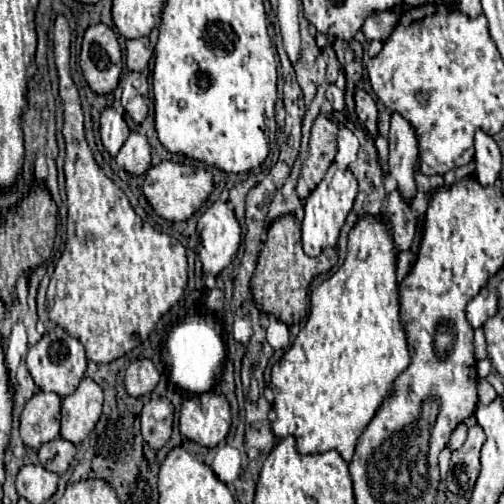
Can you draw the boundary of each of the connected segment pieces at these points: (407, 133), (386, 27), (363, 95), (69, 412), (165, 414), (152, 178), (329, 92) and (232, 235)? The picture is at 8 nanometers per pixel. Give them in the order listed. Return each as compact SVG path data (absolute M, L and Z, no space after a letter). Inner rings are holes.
M392 113L390 119L390 175L398 181L398 191L406 201L412 201L416 195L414 183L414 161L418 159L418 139L412 125Z
M378 11L378 13L372 13L364 21L362 31L368 41L374 41L374 39L386 41L390 37L392 29L396 27L398 19L400 19L400 13L396 13L396 11Z
M356 89L354 99L356 99L356 115L358 115L360 123L374 129L376 127L376 115L378 115L374 97L368 95L364 89Z
M84 377L78 389L62 399L62 429L60 435L66 441L78 445L96 427L102 415L102 389L88 377Z
M166 397L150 399L142 409L142 437L152 449L162 449L172 433L174 407Z
M162 161L146 173L142 193L152 205L154 213L166 221L186 221L212 193L212 173L204 165L184 165L176 161Z
M334 83L326 89L326 99L334 111L344 111L344 91L338 89Z
M216 201L201 215L197 229L200 237L197 254L203 271L218 275L232 263L240 247L242 231L232 207Z

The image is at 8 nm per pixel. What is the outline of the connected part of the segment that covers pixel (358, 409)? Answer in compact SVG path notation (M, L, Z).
M360 215L348 235L346 261L330 279L312 289L308 321L296 335L292 347L272 369L272 391L276 397L276 421L272 421L272 431L278 439L294 435L302 455L336 449L344 461L350 461L358 437L390 395L396 377L410 365L406 331L400 319L396 255L390 223L380 215Z

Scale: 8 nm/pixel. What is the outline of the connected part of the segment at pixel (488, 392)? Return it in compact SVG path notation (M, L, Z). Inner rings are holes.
M478 379L478 403L488 405L490 401L496 399L496 391L494 387L486 381L486 379Z

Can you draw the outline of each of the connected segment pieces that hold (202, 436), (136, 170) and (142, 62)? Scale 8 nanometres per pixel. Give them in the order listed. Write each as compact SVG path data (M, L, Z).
M222 393L192 395L182 401L180 433L182 437L204 445L216 447L230 431L230 405Z
M130 133L124 147L116 155L116 165L128 175L144 175L150 167L150 147L142 133Z
M130 39L126 47L126 67L130 71L146 71L150 65L152 49L148 45L148 39Z

